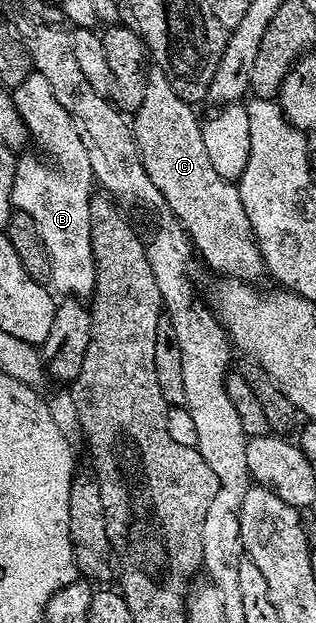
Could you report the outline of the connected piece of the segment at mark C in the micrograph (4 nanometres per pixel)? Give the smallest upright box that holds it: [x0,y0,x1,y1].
[132,65,264,281]

